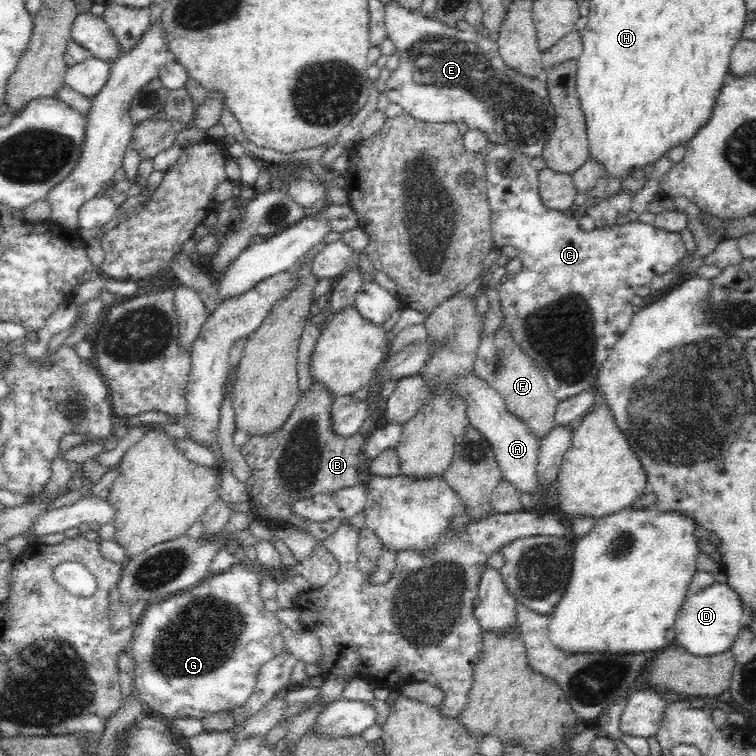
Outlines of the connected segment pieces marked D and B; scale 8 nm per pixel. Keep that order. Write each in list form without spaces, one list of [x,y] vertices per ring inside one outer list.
[[[715,582],[697,594],[689,594],[675,620],[674,642],[696,656],[711,656],[730,649],[742,627],[743,600],[728,584]]]
[[[312,378],[311,382],[308,392],[300,390],[296,406],[279,429],[260,436],[248,436],[244,446],[238,449],[252,469],[252,476],[247,480],[249,496],[269,512],[265,522],[300,529],[316,540],[324,540],[340,528],[340,522],[316,524],[306,521],[297,516],[290,506],[302,498],[357,485],[361,481],[358,471],[363,463],[362,452],[367,436],[359,431],[352,436],[338,434],[331,423],[334,395],[315,379]]]

